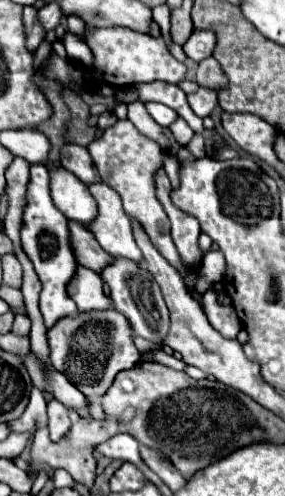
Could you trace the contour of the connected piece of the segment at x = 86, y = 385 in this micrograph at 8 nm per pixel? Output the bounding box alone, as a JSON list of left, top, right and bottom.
[48,311,140,395]

